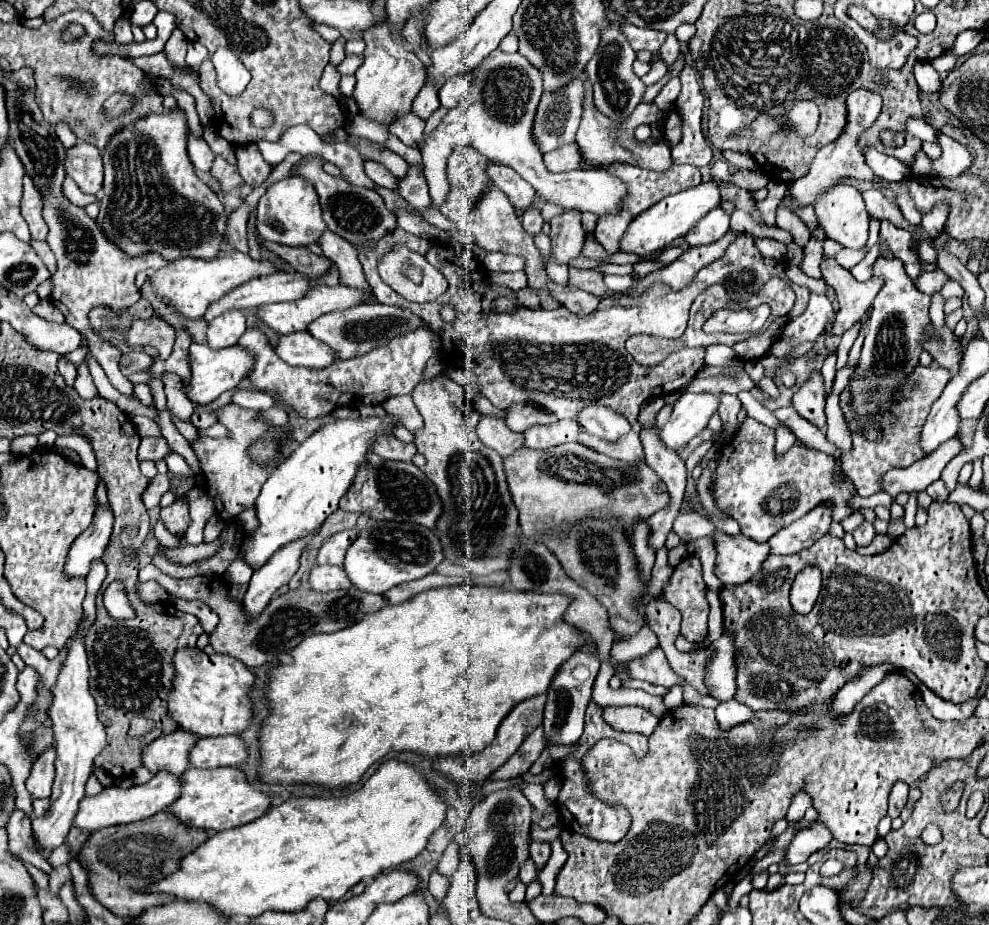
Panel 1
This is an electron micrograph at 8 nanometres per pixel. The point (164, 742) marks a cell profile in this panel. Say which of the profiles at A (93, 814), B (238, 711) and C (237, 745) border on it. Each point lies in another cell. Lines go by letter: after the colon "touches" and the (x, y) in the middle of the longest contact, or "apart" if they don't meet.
A: touches (168, 773)
B: touches (189, 732)
C: touches (188, 752)

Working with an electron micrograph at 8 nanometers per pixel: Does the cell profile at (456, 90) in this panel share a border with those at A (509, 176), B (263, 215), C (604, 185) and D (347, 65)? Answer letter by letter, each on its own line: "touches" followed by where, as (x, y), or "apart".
A: apart
B: apart
C: touches (454, 107)
D: apart

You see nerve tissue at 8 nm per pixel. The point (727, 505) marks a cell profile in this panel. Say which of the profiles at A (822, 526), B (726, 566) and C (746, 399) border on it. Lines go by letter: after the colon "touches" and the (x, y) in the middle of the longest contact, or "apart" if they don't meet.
A: touches (802, 516)
B: touches (752, 538)
C: touches (761, 423)

